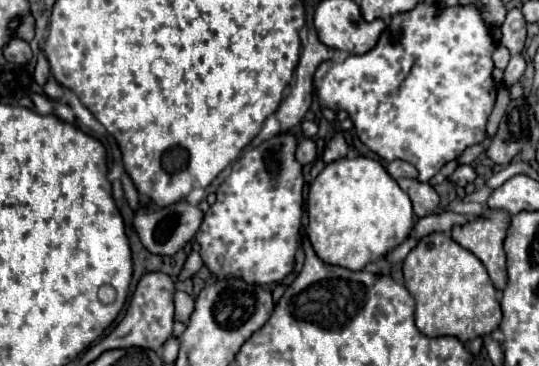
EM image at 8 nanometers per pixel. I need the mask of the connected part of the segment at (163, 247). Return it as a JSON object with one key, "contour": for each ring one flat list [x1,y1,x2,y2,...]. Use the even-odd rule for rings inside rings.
{"contour":[[179,201,165,209,149,207,135,215,135,229,141,243,155,255,173,255,199,229,203,213,199,207]]}

